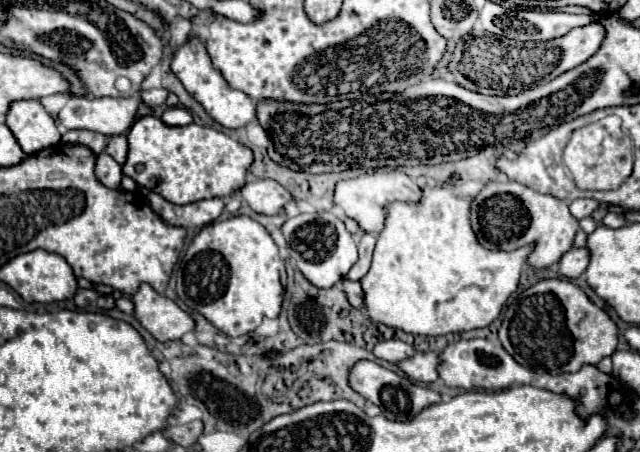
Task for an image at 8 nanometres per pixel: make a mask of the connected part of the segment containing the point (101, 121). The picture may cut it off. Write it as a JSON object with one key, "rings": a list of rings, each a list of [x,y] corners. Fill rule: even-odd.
{"rings":[[[70,96],[58,120],[68,130],[92,130],[104,136],[126,134],[138,118],[138,98],[94,98]]]}

